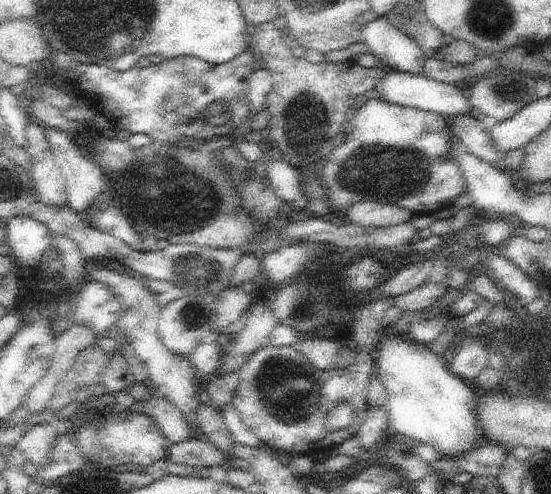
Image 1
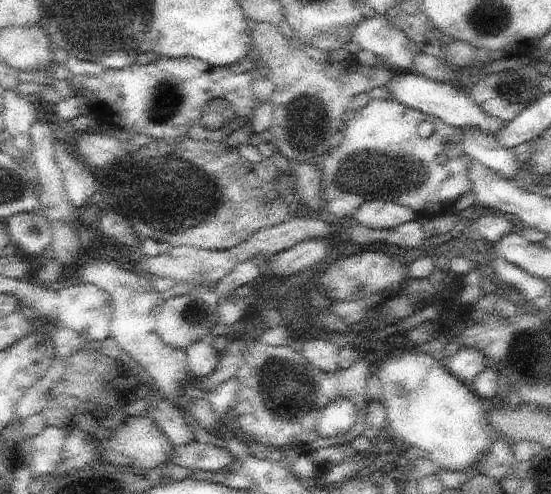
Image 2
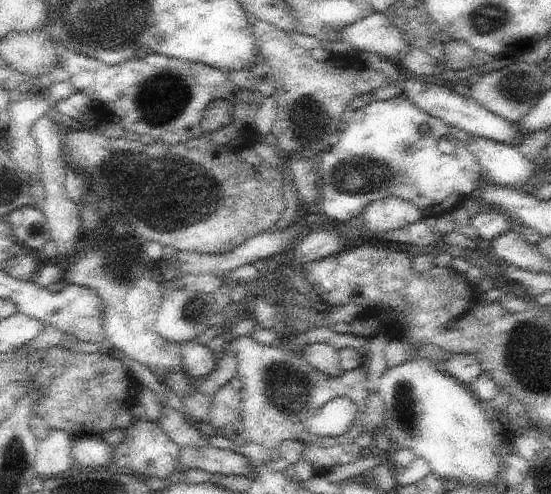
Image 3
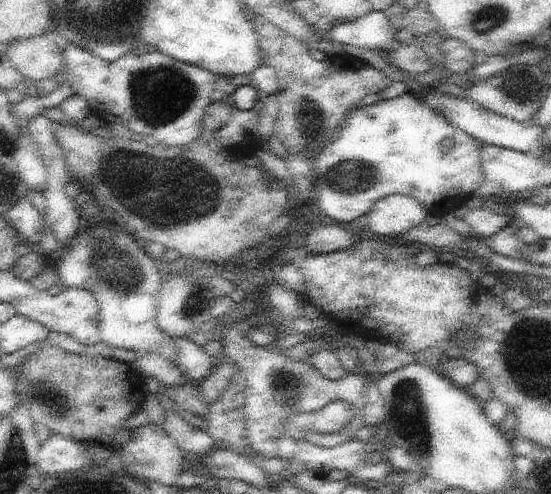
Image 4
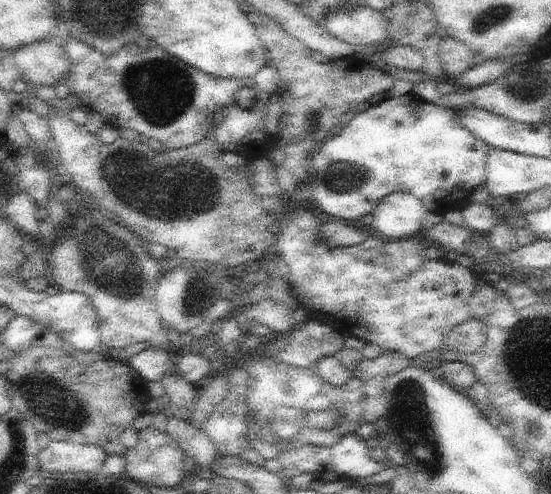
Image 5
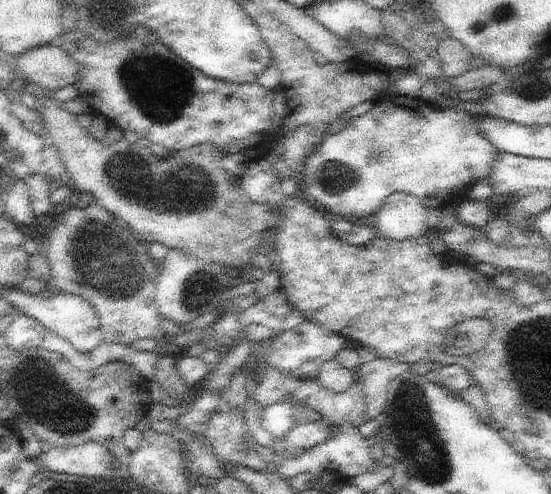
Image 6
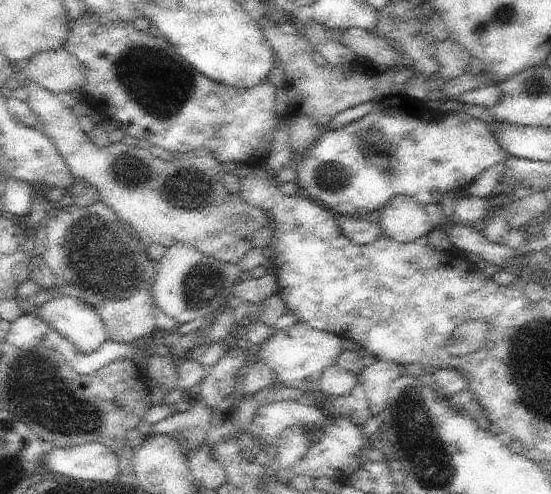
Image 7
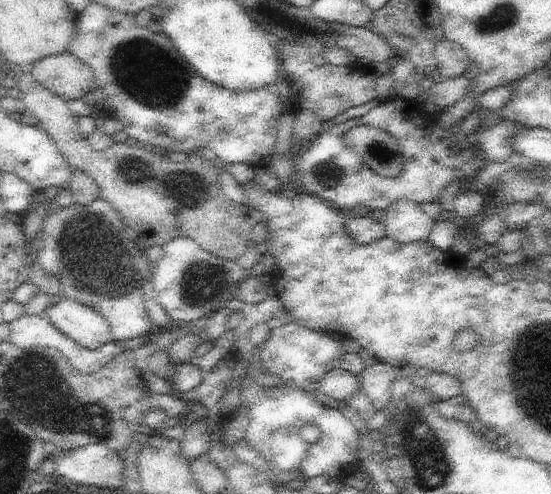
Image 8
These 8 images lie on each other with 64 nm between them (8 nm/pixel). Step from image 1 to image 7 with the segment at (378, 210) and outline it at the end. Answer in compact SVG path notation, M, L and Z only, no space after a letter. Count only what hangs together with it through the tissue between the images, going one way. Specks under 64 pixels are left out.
M396 196L381 211L383 235L400 243L427 236L436 226L430 223L425 207L410 196Z

